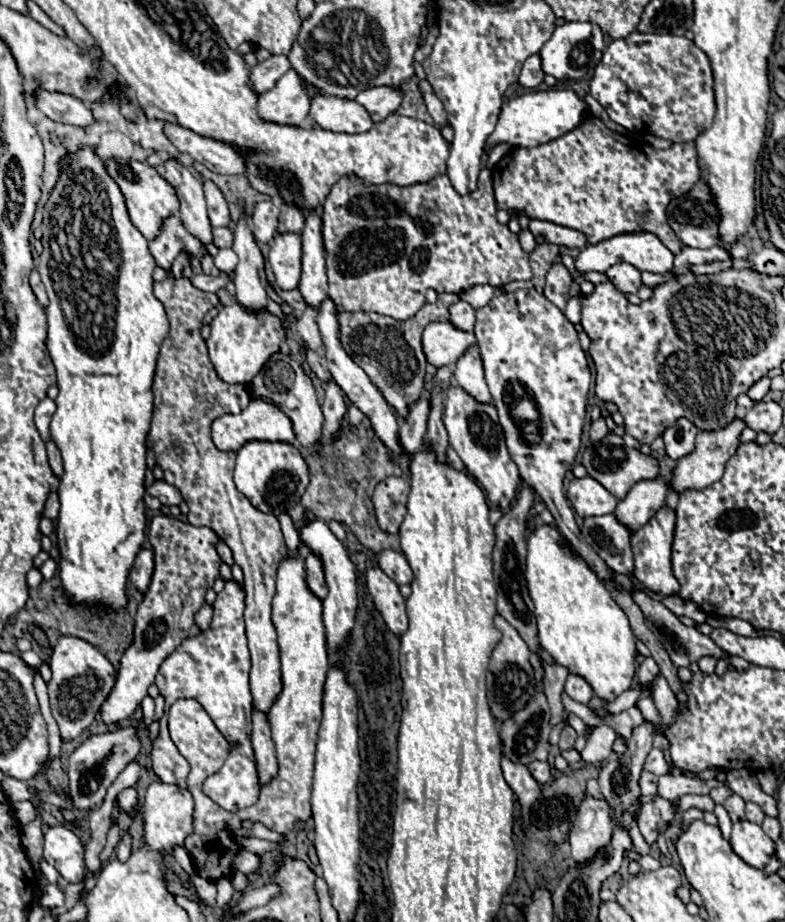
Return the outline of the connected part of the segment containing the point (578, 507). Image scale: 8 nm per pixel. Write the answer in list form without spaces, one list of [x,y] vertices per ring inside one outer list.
[[[591,476],[587,478],[575,478],[569,482],[569,488],[565,492],[567,500],[571,502],[575,514],[579,514],[581,518],[587,516],[603,516],[603,514],[611,514],[615,510],[615,496],[609,494],[597,480],[593,480]]]

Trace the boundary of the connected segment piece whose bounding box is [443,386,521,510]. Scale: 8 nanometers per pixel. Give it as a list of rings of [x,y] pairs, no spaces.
[[[451,386],[447,390],[443,424],[449,432],[449,444],[455,448],[455,452],[463,460],[467,472],[481,484],[481,488],[487,494],[489,504],[497,506],[499,510],[509,510],[511,504],[515,502],[517,490],[521,486],[521,476],[507,452],[503,428],[499,424],[495,406],[481,404],[481,402],[473,400],[463,388]]]

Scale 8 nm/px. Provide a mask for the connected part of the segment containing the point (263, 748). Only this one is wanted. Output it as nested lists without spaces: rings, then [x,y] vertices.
[[[253,708],[253,750],[255,750],[255,760],[257,760],[257,772],[259,772],[259,782],[267,784],[273,778],[273,772],[277,772],[277,756],[271,740],[271,728],[267,722],[267,714],[261,710]]]

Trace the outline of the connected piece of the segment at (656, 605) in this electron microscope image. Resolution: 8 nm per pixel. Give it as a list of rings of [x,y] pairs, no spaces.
[[[611,572],[609,582],[615,584],[615,588],[625,590],[625,592],[631,594],[633,602],[641,608],[641,612],[643,612],[643,616],[645,616],[645,624],[649,626],[649,630],[653,632],[653,636],[665,646],[665,650],[667,650],[667,654],[669,654],[669,658],[673,660],[675,666],[689,666],[689,664],[695,664],[695,662],[699,662],[703,656],[729,658],[729,654],[727,654],[725,650],[721,650],[721,648],[719,648],[709,636],[701,634],[697,628],[687,628],[685,624],[681,624],[681,620],[679,620],[671,610],[665,608],[663,602],[651,598],[651,596],[649,596],[647,592],[643,592],[643,590],[637,590],[637,588],[633,586],[633,582],[631,582],[629,576],[625,576],[625,574],[617,574],[617,572]]]

